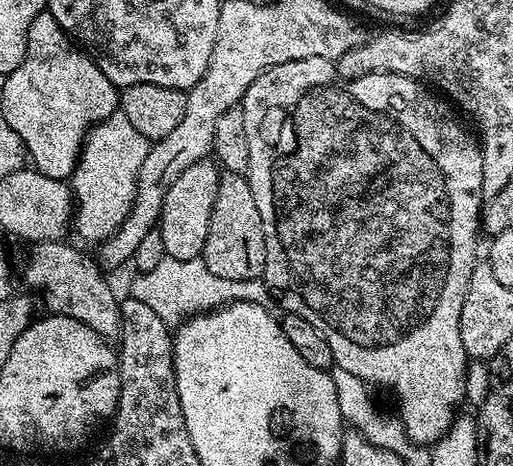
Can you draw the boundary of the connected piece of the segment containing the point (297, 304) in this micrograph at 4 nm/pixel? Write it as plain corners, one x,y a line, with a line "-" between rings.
306,58
266,69
250,90
246,90
242,101
246,142
250,142
250,166
246,175
250,190
254,190
254,202
258,202
262,214
266,242
264,283
273,294
278,294
279,307
284,308
285,313
293,312
298,318
306,318
306,322
311,322
322,338
330,342
335,367
350,370
350,374
362,378
369,386
381,384
396,395
396,404
400,407
399,427
409,440
425,446
435,445
446,435
454,419
452,407
464,396
464,371
470,365
470,357
462,346
460,315
472,268
478,262
476,232
478,236
482,228
484,200
481,145
471,131
468,133
454,117
444,113
443,106
435,98
420,81
402,74
371,72
353,80
343,80
336,73
333,61

